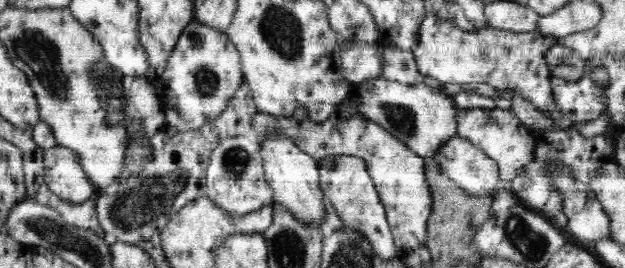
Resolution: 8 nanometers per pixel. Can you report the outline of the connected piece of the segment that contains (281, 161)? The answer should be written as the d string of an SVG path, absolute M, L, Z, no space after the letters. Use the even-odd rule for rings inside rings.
M276 133L261 142L259 151L263 157L265 177L273 191L273 201L292 213L301 225L324 226L327 221L327 204L319 185L319 166L316 165L316 159L296 148L292 139Z

